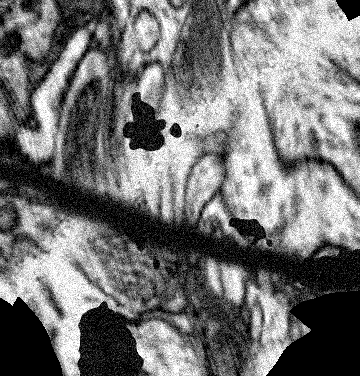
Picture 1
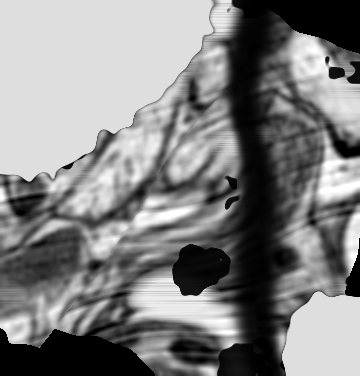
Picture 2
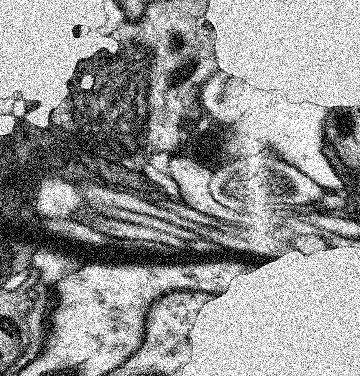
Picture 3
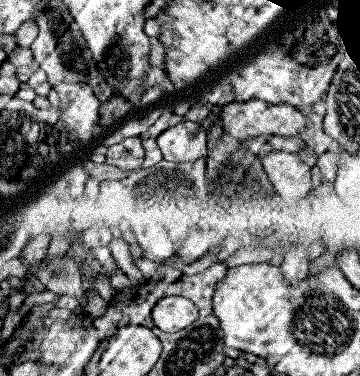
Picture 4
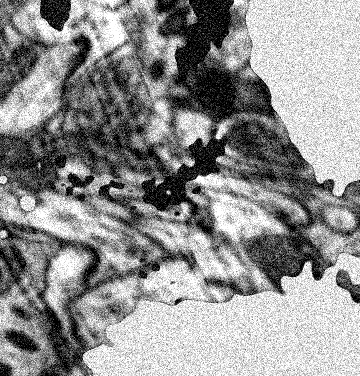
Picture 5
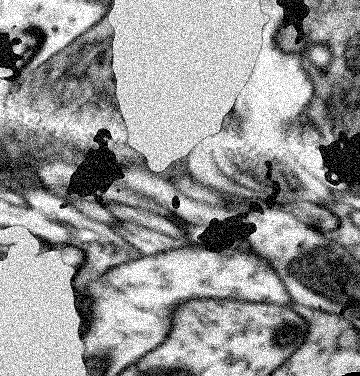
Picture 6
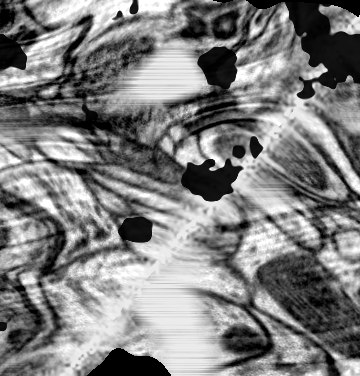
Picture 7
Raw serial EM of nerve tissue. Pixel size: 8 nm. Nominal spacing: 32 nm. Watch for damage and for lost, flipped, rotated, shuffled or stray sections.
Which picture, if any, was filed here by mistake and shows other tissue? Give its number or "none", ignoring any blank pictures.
4

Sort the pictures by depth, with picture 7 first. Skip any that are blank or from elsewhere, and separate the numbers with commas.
7, 1, 5, 6, 2, 3

